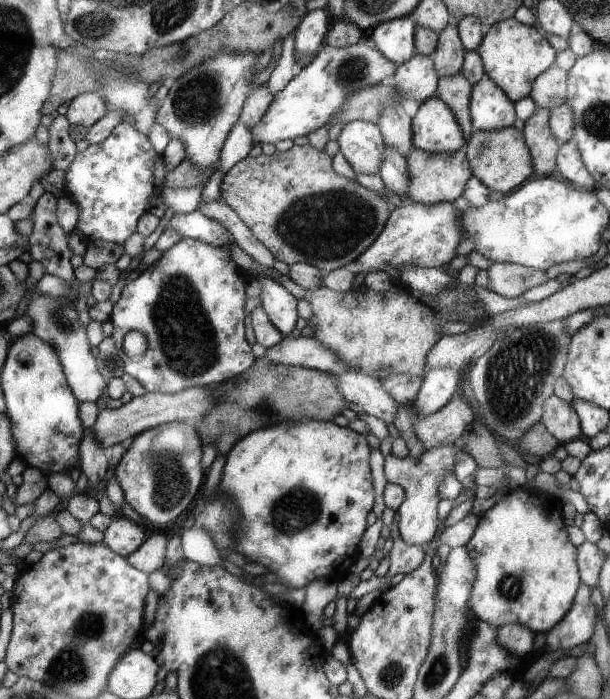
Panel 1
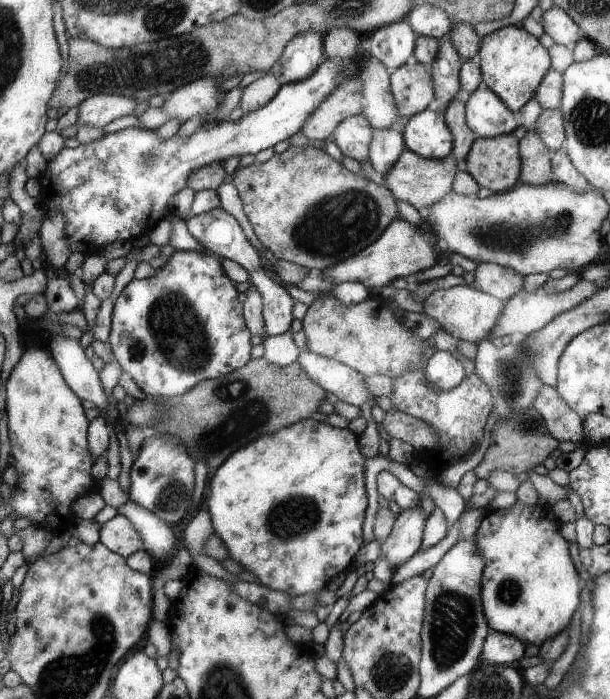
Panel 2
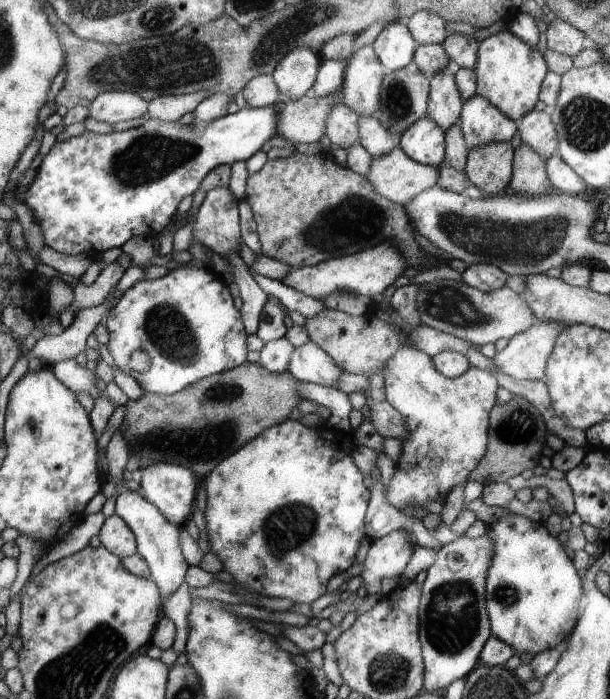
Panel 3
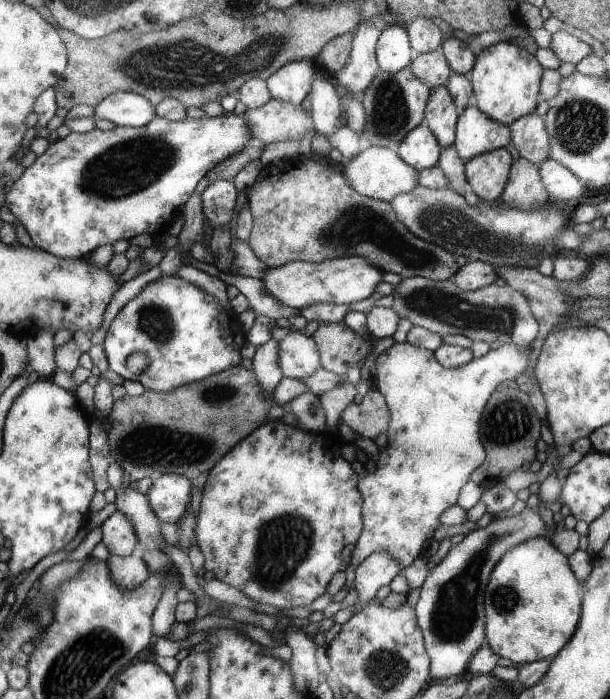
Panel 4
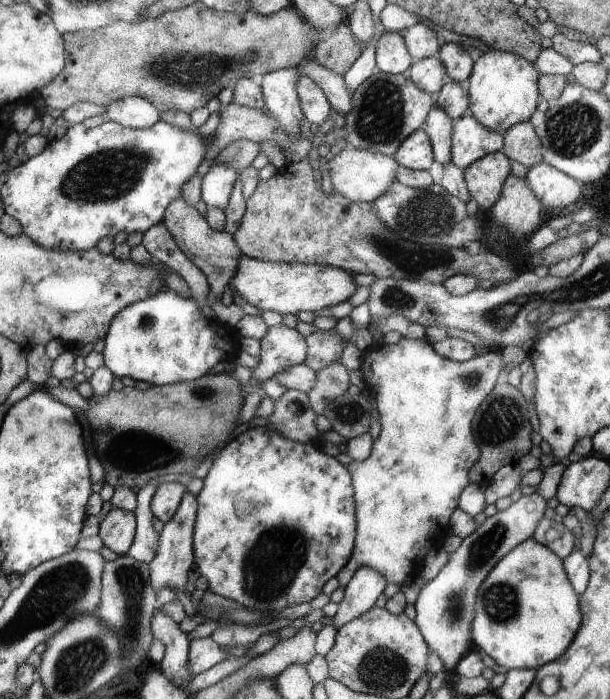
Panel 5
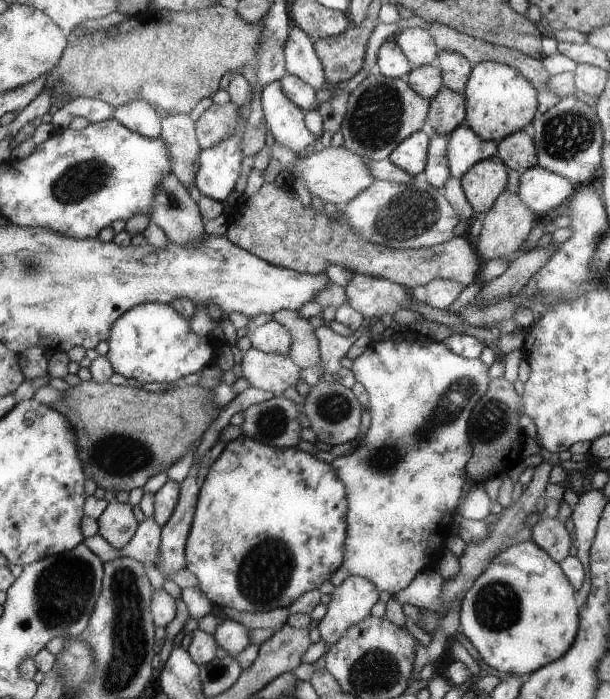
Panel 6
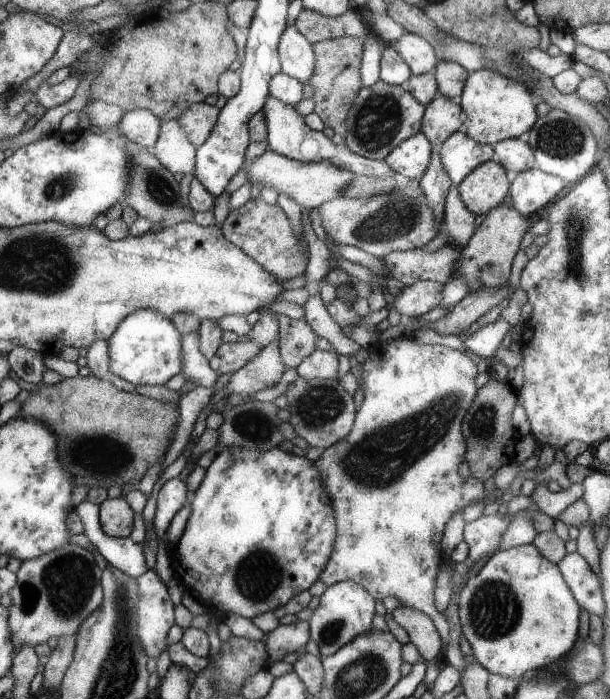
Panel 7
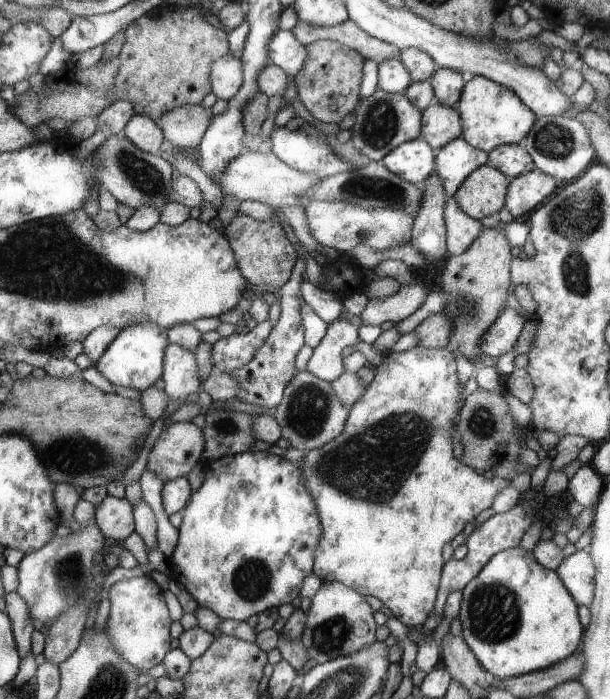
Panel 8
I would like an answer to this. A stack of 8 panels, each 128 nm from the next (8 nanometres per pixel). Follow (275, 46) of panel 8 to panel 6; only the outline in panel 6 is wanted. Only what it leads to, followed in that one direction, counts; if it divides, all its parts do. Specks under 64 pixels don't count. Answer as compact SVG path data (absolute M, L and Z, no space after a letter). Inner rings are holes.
M292 25L283 50L285 62L288 64L288 74L301 78L316 91L326 90L328 80L326 80L324 66L306 32Z

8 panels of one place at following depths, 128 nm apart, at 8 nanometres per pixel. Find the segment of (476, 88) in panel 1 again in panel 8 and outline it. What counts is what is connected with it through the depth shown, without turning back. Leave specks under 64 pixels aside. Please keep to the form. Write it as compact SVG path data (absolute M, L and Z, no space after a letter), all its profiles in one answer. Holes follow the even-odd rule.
M461 136L436 152L436 170L446 196L453 196L470 173L489 160L489 152L470 146Z

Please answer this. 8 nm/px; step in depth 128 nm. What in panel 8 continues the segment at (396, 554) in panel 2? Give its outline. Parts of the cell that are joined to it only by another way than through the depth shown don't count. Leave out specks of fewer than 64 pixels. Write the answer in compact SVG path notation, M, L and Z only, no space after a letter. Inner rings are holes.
M342 582L323 583L311 598L311 606L306 612L306 624L300 642L310 652L310 659L318 664L334 660L340 656L350 656L376 640L376 622L372 608L365 595Z

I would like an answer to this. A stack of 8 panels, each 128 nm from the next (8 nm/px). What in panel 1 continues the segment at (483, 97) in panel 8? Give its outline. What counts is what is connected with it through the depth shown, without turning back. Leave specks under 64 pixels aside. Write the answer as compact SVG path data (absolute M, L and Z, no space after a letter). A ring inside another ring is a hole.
M516 18L492 25L482 38L477 52L482 58L485 74L488 74L514 103L530 94L530 90L533 90L533 81L556 60L556 50L546 42L546 38L542 38L538 30L520 24Z

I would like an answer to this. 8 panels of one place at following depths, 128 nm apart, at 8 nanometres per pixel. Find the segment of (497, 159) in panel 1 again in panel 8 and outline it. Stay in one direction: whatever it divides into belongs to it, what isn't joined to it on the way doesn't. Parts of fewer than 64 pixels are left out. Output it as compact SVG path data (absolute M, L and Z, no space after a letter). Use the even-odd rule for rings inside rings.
M486 164L470 173L453 196L460 209L468 216L480 220L500 212L504 206L506 186L506 175L497 167Z

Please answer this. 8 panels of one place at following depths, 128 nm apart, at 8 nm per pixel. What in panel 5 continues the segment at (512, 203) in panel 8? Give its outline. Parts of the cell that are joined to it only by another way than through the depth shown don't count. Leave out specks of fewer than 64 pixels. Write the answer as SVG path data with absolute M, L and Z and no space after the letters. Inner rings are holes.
M548 162L537 164L525 176L530 190L546 208L566 208L582 198L582 184Z

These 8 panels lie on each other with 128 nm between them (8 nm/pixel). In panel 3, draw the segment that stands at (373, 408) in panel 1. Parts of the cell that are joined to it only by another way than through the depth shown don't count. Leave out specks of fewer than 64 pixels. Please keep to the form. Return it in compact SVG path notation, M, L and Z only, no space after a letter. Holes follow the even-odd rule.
M312 341L294 350L288 370L300 383L312 382L332 388L336 388L336 380L344 374L344 370Z

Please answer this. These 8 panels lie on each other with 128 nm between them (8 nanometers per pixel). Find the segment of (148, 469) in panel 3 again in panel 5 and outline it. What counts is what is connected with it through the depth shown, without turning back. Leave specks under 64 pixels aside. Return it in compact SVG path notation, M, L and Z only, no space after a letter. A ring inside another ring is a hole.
M180 482L160 483L151 500L153 516L163 523L172 521L185 494L186 488Z

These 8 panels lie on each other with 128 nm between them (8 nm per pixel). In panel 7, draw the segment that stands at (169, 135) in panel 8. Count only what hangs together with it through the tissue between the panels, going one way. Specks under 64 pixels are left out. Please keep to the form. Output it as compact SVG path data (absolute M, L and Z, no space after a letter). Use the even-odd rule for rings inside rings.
M196 103L179 118L194 146L199 147L206 142L209 134L212 134L214 125L218 120L220 109L216 105L208 103Z

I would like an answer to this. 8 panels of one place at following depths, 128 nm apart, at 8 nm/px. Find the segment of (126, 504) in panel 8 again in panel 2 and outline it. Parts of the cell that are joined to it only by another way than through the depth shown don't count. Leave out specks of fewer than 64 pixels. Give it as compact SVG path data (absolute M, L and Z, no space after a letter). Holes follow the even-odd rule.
M120 514L101 524L99 541L114 551L114 554L124 558L128 558L145 546L134 524L126 516Z

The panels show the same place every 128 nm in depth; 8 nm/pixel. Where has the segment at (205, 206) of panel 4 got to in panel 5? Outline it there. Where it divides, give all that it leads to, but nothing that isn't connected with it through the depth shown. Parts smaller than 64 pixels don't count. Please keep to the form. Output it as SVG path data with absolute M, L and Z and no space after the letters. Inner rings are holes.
M213 164L202 179L201 199L207 208L226 210L232 196L234 185L238 182L239 172L226 164Z

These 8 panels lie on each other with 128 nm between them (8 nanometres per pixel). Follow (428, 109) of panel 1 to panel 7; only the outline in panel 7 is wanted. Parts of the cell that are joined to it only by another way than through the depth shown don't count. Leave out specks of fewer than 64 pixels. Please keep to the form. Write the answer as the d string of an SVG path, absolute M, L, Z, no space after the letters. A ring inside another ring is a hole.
M422 132L402 141L384 162L397 172L398 176L405 176L408 181L418 180L424 176L433 158L434 144Z

